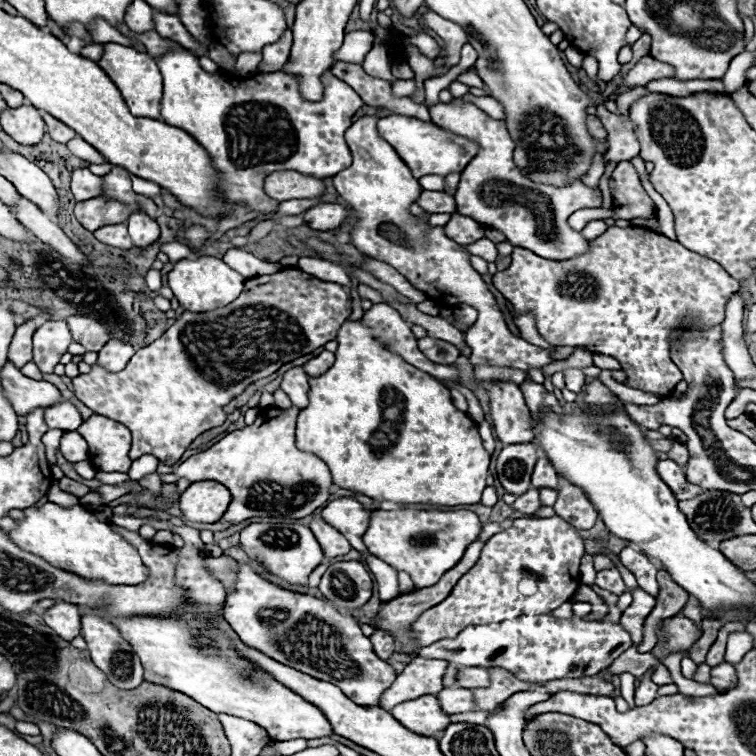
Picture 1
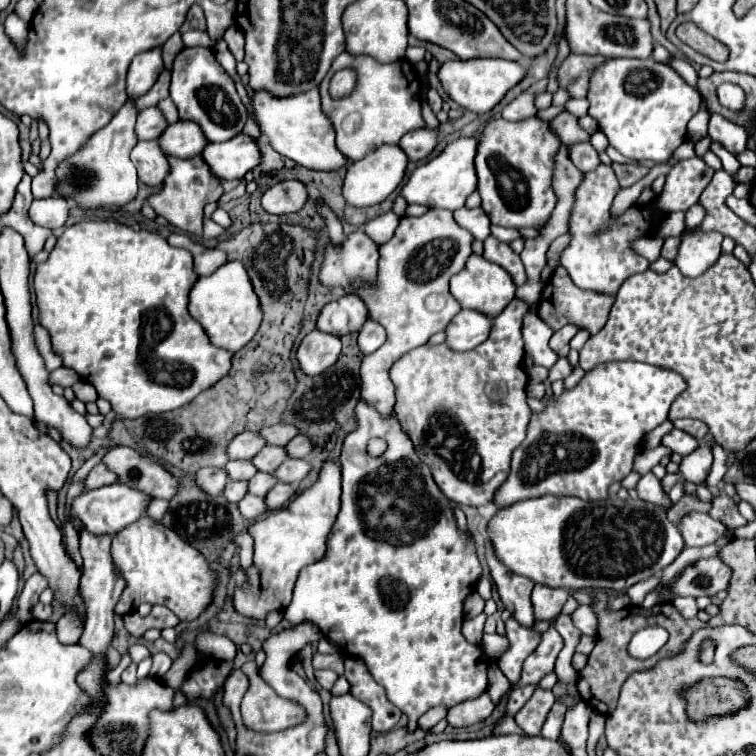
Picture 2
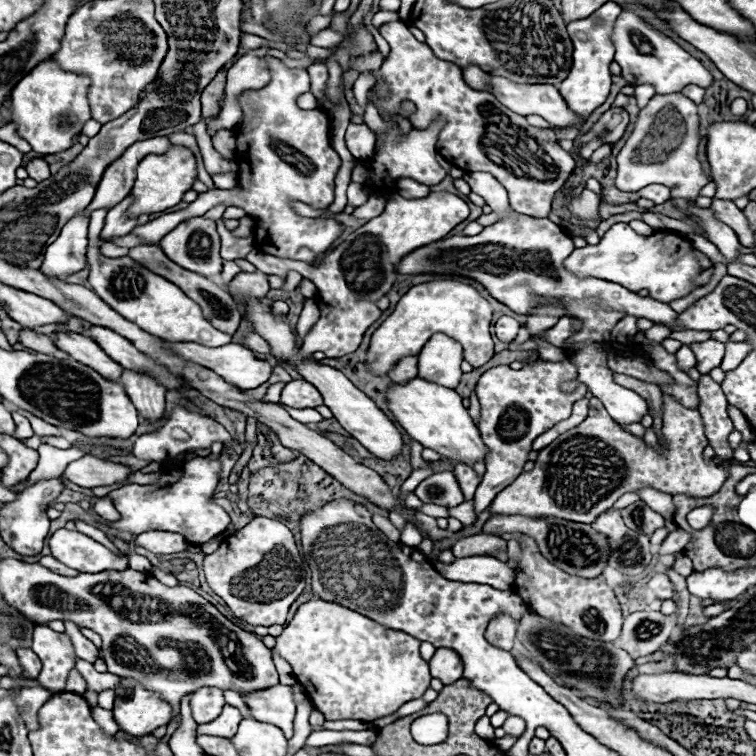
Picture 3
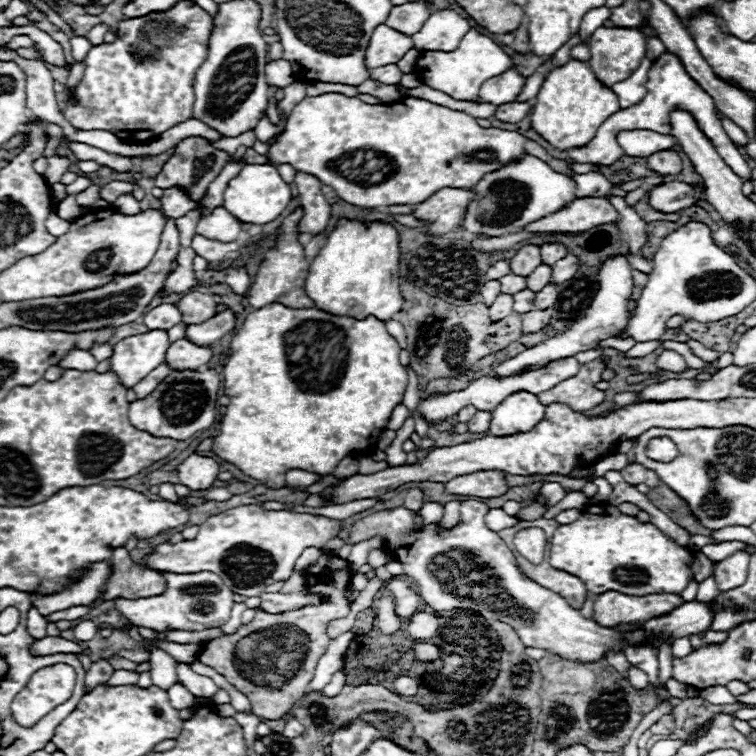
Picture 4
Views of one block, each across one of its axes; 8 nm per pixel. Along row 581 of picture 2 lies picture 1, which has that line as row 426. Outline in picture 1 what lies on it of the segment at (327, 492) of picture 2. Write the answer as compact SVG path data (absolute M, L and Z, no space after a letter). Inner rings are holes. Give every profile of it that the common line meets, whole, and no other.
M264 408L252 426L226 434L212 448L190 456L176 468L178 478L190 482L216 480L232 492L232 502L222 520L238 524L254 516L304 518L328 502L332 476L328 466L316 456L296 448L294 430L300 408Z

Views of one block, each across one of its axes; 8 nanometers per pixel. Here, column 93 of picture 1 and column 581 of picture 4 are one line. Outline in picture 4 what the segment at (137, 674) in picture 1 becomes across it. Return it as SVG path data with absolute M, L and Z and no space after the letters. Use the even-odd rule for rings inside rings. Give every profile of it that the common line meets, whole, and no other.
M478 498L464 500L460 502L460 522L450 530L440 530L438 524L416 528L416 512L398 506L354 522L348 540L358 544L374 536L384 538L386 552L402 564L406 576L414 578L420 598L436 612L454 608L476 610L488 622L502 620L510 624L524 646L544 648L562 658L580 662L602 658L608 646L618 648L618 632L584 618L580 610L572 608L560 594L542 588L520 570L504 540L486 526L484 516L488 510L490 508Z

